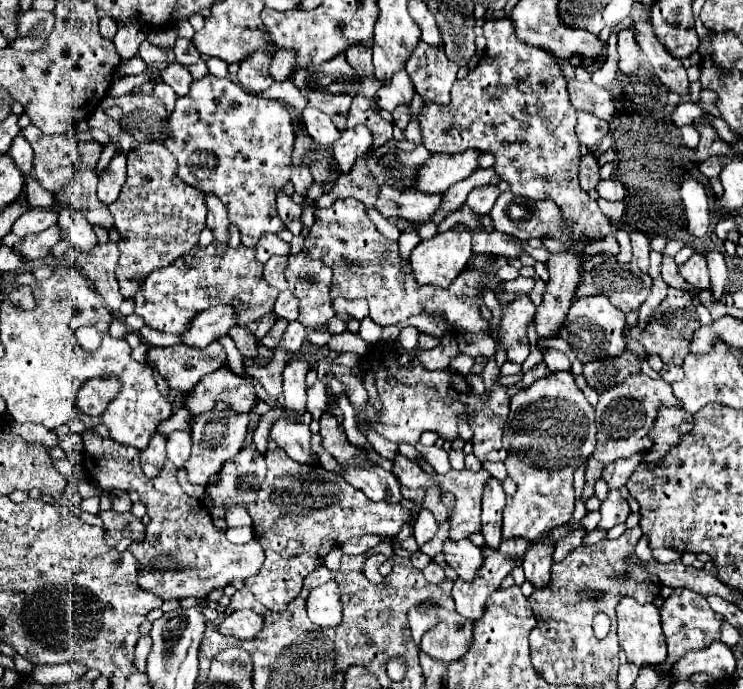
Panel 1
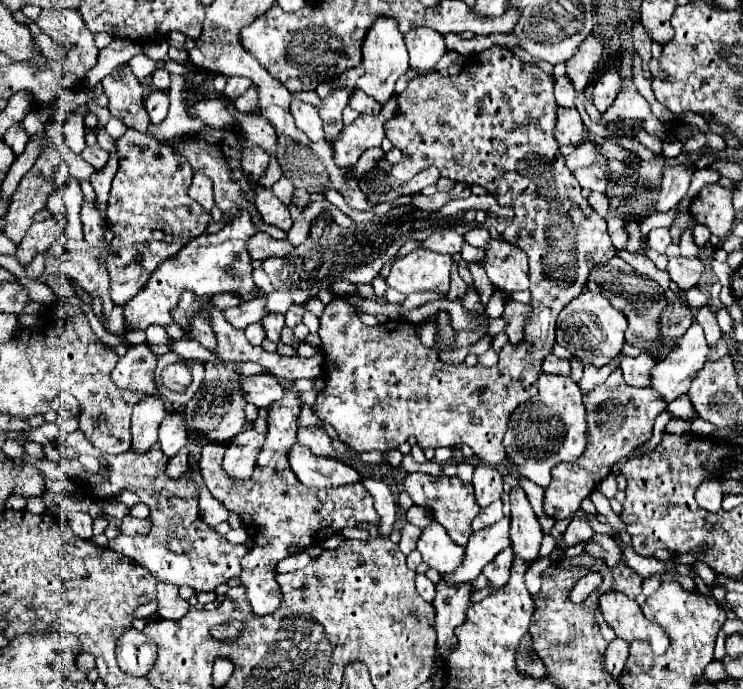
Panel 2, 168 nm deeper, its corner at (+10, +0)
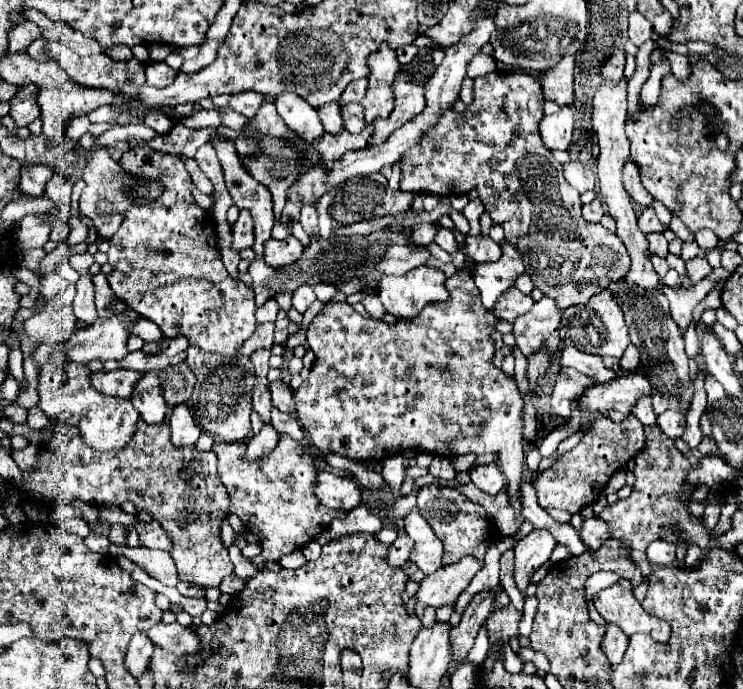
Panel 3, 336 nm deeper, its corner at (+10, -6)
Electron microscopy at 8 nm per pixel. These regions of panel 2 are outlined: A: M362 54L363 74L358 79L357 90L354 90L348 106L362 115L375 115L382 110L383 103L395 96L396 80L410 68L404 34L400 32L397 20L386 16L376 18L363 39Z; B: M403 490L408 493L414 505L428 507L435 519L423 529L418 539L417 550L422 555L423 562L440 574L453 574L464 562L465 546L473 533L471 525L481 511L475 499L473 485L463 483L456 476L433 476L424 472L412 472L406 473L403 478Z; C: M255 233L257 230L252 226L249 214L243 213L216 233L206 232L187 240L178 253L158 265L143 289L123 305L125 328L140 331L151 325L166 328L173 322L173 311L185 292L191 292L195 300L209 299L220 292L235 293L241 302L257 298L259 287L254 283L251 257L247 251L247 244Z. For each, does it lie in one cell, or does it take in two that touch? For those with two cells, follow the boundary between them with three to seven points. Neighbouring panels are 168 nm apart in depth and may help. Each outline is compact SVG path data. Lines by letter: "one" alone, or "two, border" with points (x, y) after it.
A: two, border (357, 90), (361, 89), (382, 104)
B: two, border (435, 519), (445, 530), (449, 538), (464, 546)
C: one

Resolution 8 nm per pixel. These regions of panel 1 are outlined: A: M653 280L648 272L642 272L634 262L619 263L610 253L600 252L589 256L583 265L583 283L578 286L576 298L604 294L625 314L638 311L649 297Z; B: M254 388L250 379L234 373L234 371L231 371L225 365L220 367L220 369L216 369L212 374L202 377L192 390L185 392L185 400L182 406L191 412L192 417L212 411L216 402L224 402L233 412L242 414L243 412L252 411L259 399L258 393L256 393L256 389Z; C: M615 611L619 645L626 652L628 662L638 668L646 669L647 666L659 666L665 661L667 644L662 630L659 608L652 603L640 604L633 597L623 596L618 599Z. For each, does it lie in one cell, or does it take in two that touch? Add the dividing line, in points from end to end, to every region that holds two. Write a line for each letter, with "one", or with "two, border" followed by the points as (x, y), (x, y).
A: one
B: one
C: one

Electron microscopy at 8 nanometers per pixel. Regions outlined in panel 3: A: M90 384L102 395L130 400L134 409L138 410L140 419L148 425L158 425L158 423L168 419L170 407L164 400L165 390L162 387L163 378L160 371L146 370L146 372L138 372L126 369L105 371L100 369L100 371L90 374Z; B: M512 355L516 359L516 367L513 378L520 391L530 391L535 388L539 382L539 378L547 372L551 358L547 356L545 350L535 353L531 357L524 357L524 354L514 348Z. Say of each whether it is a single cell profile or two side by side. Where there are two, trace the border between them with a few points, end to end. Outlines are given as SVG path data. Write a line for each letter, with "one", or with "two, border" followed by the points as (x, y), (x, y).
A: two, border (141, 372), (133, 383), (129, 399)
B: two, border (527, 358), (526, 375), (530, 387)

